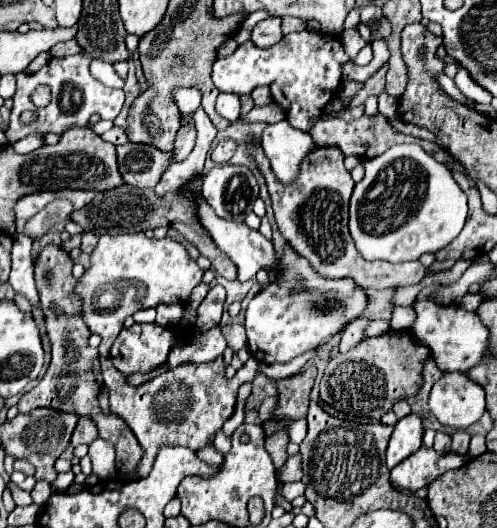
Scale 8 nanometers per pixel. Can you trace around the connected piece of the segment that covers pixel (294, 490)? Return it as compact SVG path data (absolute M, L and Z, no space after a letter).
M295 482L295 484L283 484L283 488L281 488L281 496L283 496L285 500L293 500L293 498L301 496L301 494L303 494L303 490L305 490L303 482Z

